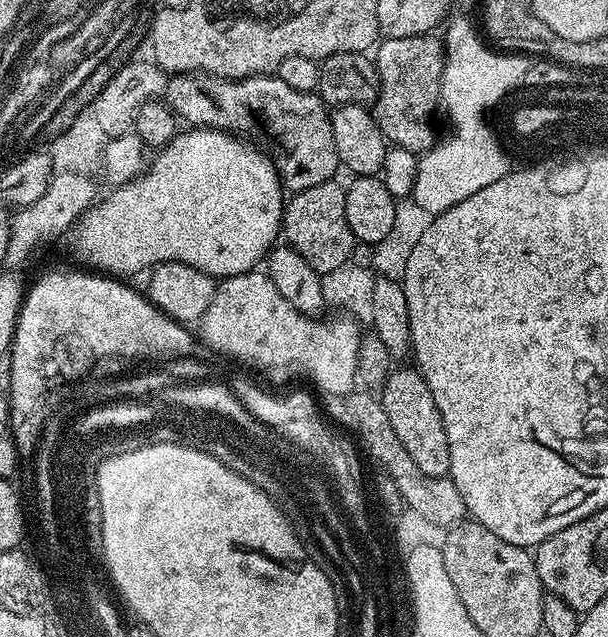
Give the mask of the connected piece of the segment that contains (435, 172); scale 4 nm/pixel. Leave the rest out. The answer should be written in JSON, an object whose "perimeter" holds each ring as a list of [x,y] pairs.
{"perimeter":[[[470,20],[457,21],[452,29],[443,29],[440,104],[443,111],[445,107],[445,113],[453,124],[453,134],[445,140],[438,140],[432,149],[420,154],[411,194],[411,201],[428,215],[436,215],[446,207],[459,204],[461,197],[493,181],[501,169],[505,169],[505,161],[501,161],[497,145],[493,145],[493,141],[489,141],[489,133],[481,129],[481,109],[485,109],[493,97],[501,97],[501,89],[509,89],[509,85],[521,77],[523,62],[519,55],[490,47],[482,34],[473,30],[474,27]]]}

